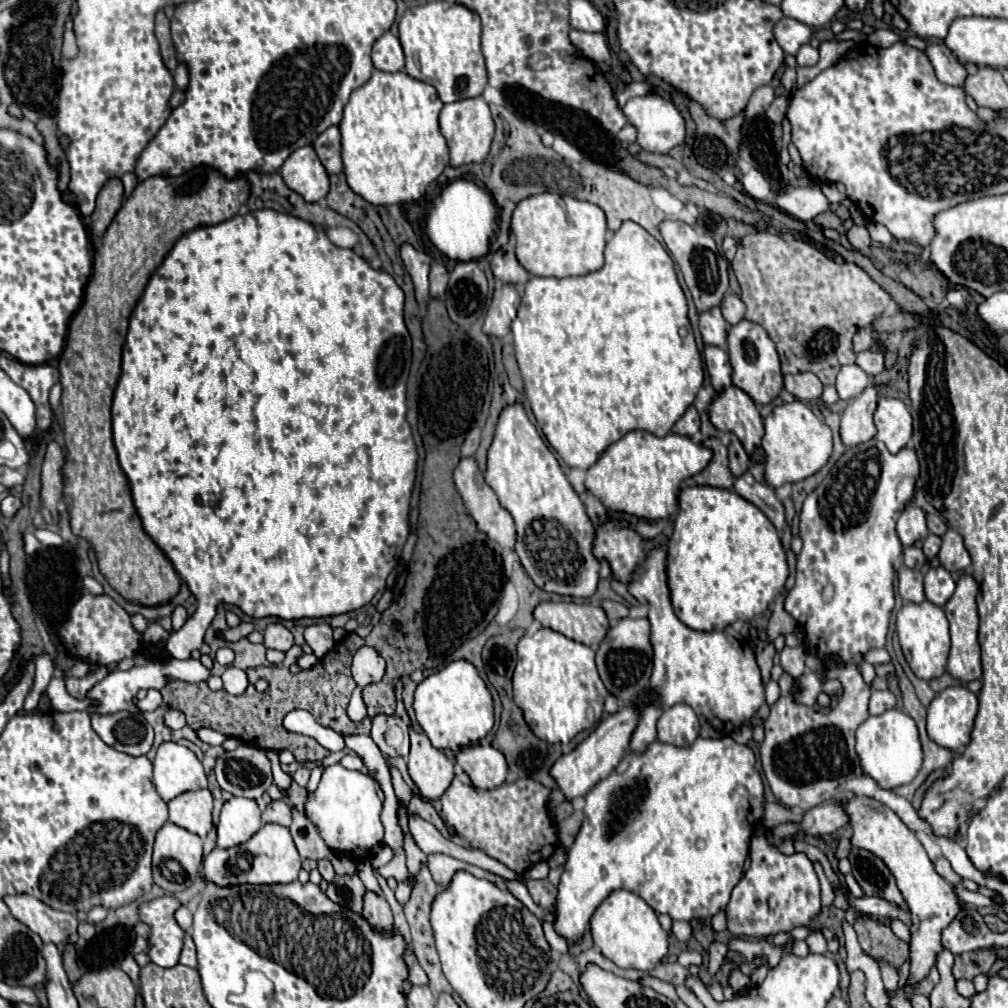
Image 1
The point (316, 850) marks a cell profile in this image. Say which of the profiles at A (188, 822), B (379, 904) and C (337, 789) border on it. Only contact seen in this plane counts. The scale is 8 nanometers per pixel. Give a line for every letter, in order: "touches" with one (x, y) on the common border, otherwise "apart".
A: apart
B: apart
C: touches (318, 832)

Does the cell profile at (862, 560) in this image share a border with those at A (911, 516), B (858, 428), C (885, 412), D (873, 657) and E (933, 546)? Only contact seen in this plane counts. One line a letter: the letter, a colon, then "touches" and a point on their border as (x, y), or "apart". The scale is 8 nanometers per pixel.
A: touches (896, 525)
B: touches (860, 443)
C: touches (887, 447)
D: touches (871, 649)
E: apart

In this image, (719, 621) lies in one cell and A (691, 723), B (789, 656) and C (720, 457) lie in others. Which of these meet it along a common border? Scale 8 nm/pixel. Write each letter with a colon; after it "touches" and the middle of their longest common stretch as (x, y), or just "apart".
A: apart
B: apart
C: touches (707, 485)

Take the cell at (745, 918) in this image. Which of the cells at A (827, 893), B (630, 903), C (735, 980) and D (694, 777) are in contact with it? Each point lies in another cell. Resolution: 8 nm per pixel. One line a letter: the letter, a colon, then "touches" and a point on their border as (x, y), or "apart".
A: touches (819, 882)
B: apart
C: apart
D: touches (731, 892)

